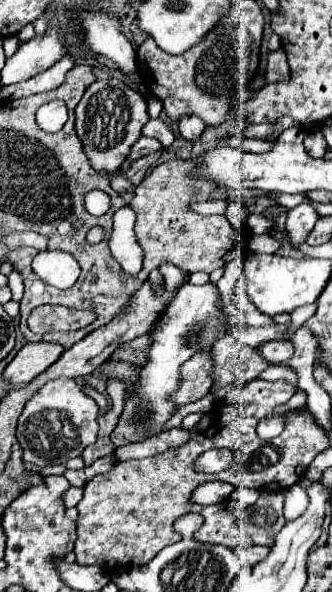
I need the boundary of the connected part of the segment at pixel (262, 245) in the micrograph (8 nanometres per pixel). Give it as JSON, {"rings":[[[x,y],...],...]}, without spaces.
{"rings":[[[267,233],[265,235],[249,235],[247,249],[257,251],[257,253],[275,253],[279,249],[279,243]]]}

